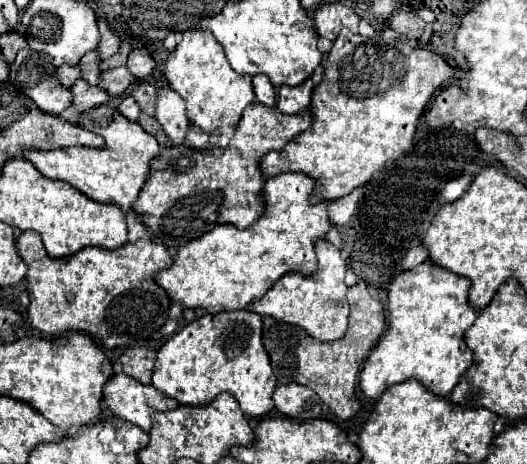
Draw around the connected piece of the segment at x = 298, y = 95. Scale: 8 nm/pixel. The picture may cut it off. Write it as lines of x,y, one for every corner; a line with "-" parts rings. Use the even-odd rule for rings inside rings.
306,80
306,84
300,84
298,88
290,86
280,86
278,90
278,100
276,108
282,114
298,114
310,106
310,96
312,96
312,80

